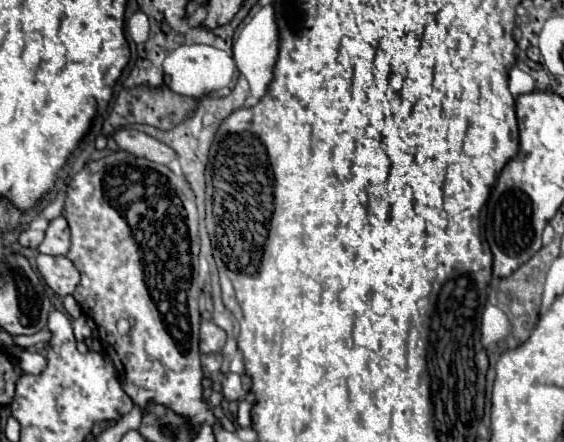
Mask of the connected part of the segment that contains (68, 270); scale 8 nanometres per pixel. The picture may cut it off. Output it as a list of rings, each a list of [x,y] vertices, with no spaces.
[[[38,254],[36,266],[46,280],[46,284],[60,296],[68,296],[74,292],[76,284],[80,282],[80,274],[74,264],[66,256],[48,256]]]

